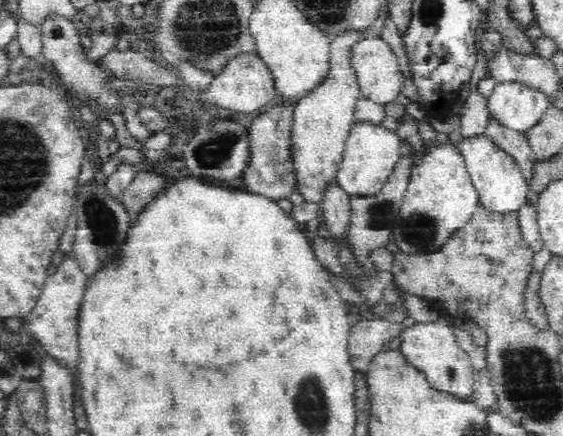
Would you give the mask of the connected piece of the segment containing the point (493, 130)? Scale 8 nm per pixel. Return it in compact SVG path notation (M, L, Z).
M486 110L486 112L486 135L489 135L494 143L497 143L507 154L514 156L522 168L524 177L528 178L530 169L537 160L533 156L527 137L521 131L506 127L506 124L502 123L502 120L498 119L498 116L494 115L492 111Z

